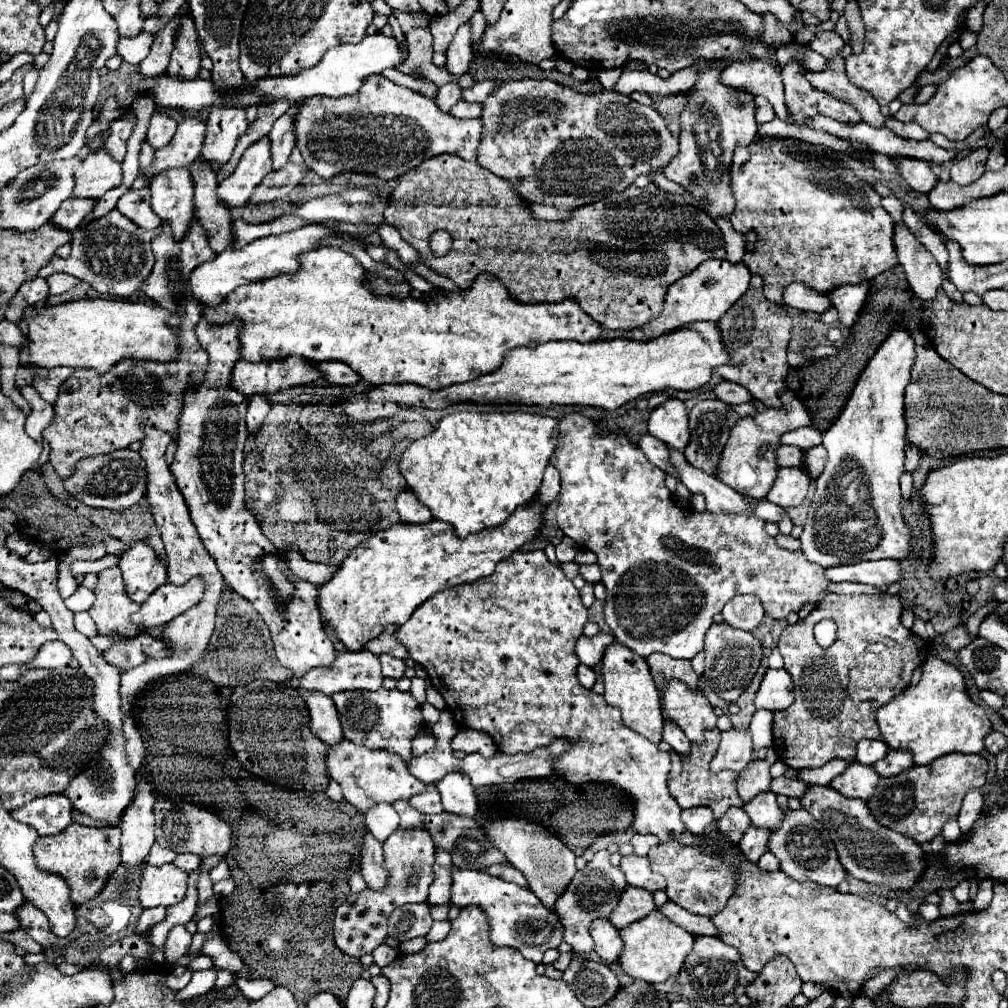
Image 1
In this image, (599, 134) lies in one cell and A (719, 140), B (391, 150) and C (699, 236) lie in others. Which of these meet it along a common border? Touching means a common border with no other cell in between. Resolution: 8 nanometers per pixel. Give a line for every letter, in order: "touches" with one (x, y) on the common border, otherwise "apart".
A: touches (674, 156)
B: touches (481, 138)
C: touches (529, 204)

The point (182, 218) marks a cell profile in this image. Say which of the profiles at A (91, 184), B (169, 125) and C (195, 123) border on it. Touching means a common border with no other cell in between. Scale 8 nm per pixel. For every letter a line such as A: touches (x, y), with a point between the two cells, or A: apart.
A: apart
B: apart
C: touches (170, 168)

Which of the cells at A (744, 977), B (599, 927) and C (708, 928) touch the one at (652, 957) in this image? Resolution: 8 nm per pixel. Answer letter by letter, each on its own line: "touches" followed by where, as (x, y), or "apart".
A: touches (681, 967)
B: touches (623, 945)
C: touches (675, 923)

